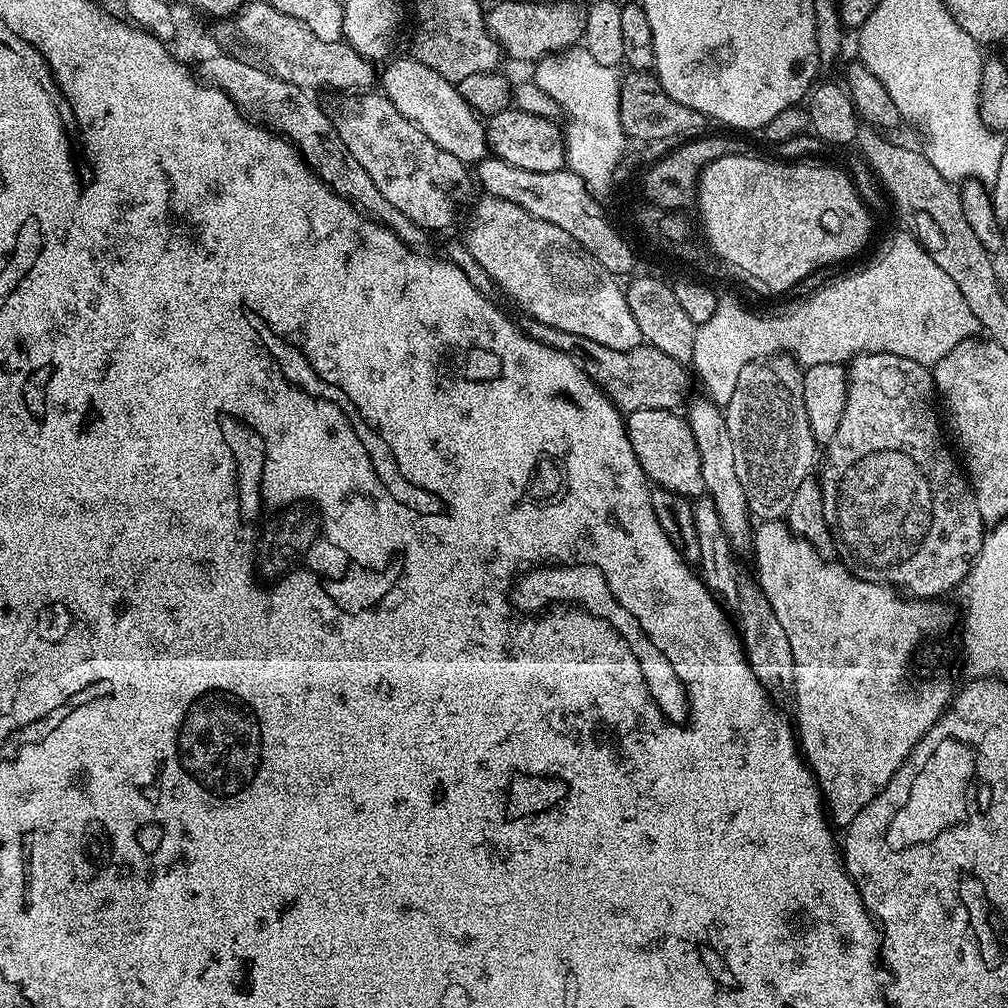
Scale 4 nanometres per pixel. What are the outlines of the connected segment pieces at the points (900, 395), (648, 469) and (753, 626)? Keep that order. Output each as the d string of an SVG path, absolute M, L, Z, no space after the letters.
M861 352L859 356L852 357L850 363L847 365L846 371L848 373L848 393L846 394L846 410L842 410L842 422L838 422L838 430L834 430L834 438L830 443L826 445L825 454L822 456L822 464L824 460L824 480L821 479L819 481L820 485L820 493L822 494L822 502L824 503L824 517L826 518L826 522L828 523L829 530L832 531L832 539L836 541L836 551L842 557L848 556L846 558L843 557L842 563L845 568L848 568L855 574L858 578L862 578L863 580L869 580L870 582L874 582L875 584L882 583L888 585L890 588L895 588L897 592L903 594L908 598L915 598L917 600L930 600L933 598L941 598L940 596L944 596L947 592L955 593L957 589L959 589L961 582L966 578L966 574L970 570L970 566L974 562L974 558L978 554L978 550L982 546L982 542L984 541L984 537L986 535L986 525L984 519L982 518L982 514L978 514L978 502L974 498L974 494L972 493L971 483L962 471L961 465L958 463L957 457L954 455L953 449L950 447L948 449L948 444L944 441L944 436L940 433L940 424L942 428L942 420L938 415L938 404L934 399L936 396L936 386L932 383L932 373L930 371L929 365L919 364L918 362L914 362L910 358L898 358L898 354L886 354L885 352Z
M634 410L627 413L626 423L630 446L634 446L634 454L645 476L656 488L665 488L674 494L689 498L705 495L698 446L695 445L694 434L691 433L687 419L679 411Z
M751 583L740 584L738 598L734 605L736 616L740 619L738 635L742 645L744 645L748 664L760 684L767 689L789 691L792 688L794 678L794 660L790 651L790 638L787 637L786 630L782 630L782 622L778 622L778 614L774 614L774 606L770 606L770 602L760 589L759 583Z

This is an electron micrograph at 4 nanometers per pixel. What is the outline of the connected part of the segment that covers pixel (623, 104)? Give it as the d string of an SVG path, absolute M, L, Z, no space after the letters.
M651 71L623 73L620 81L620 130L633 141L645 140L652 144L655 140L672 140L683 142L695 140L709 131L710 121L698 110L690 110L690 106L682 106L682 102L674 102L662 90L659 78Z

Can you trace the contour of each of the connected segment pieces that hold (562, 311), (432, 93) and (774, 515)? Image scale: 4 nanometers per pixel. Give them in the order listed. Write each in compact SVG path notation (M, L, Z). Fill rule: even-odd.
M487 194L481 197L471 209L472 228L465 230L462 243L470 250L470 254L474 254L474 262L478 262L482 270L486 270L493 285L497 289L501 288L526 315L532 316L528 318L569 334L582 335L583 338L613 350L632 350L642 344L644 335L642 330L638 330L634 314L630 314L621 281L610 270L606 270L602 262L598 262L582 245L574 242L574 238L570 238L566 230L535 217L522 206Z
M414 58L407 59L391 61L393 64L384 72L383 95L398 106L403 116L418 125L422 134L434 142L434 146L442 146L446 154L454 154L454 158L463 164L477 165L489 155L486 124L480 113L470 107L462 94L458 94L453 81L442 78L442 74L430 70L430 66L422 66L422 62Z
M777 354L769 359L759 361L754 364L747 364L746 367L738 374L738 378L734 382L734 394L730 394L730 402L723 405L726 427L730 432L730 441L733 443L734 467L737 471L738 481L742 484L742 490L745 491L746 502L749 504L751 515L757 521L779 520L787 517L788 507L790 506L790 498L794 498L794 494L798 490L798 486L802 486L804 480L809 479L812 463L817 463L818 445L814 434L810 430L810 418L806 418L806 398L802 396L802 382L804 374L801 365L797 364L791 356L787 354Z

